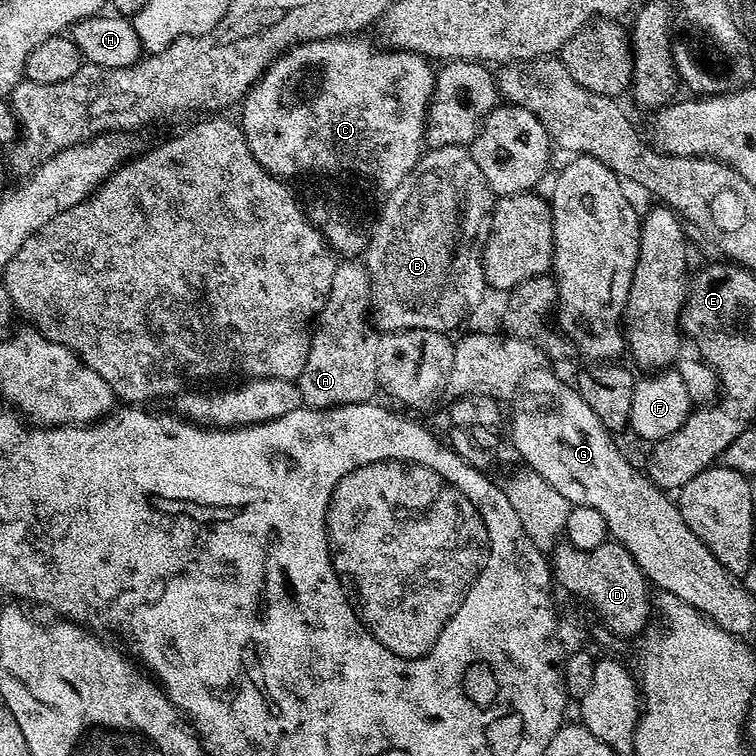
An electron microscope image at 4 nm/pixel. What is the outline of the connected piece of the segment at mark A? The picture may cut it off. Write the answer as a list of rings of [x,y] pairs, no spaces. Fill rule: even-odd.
[[[344,258],[334,270],[330,294],[314,325],[310,354],[298,378],[303,403],[310,408],[337,408],[373,399],[380,388],[378,346],[381,333],[370,319],[372,283],[368,266],[360,258]]]

